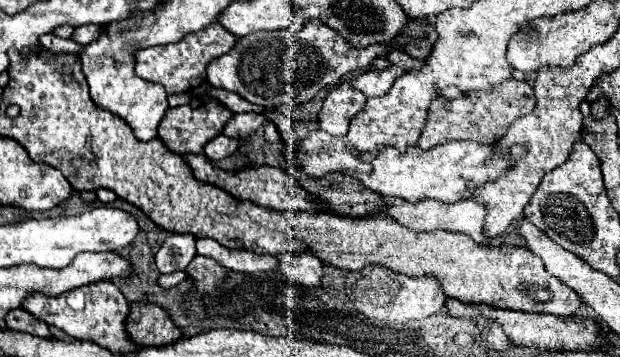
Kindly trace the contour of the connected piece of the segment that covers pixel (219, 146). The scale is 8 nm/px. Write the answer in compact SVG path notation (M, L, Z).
M218 135L216 139L212 139L212 141L206 143L204 155L208 159L224 159L230 157L236 149L238 149L238 143L234 139L230 141L230 137L226 137L226 135Z

